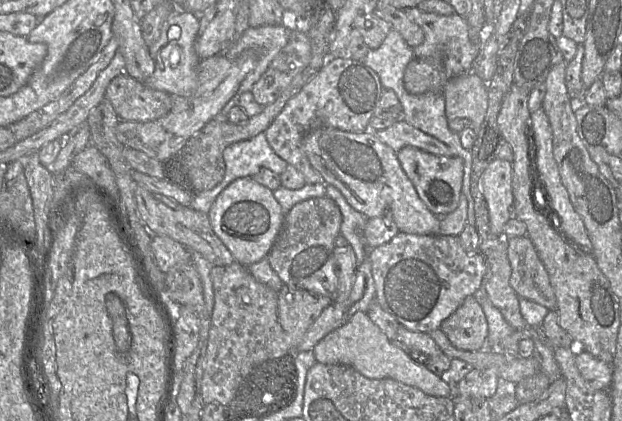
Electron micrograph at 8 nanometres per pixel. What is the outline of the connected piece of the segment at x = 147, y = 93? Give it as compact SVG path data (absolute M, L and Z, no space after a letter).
M125 72L110 82L105 97L121 121L154 121L165 116L172 106L169 93L152 89Z

